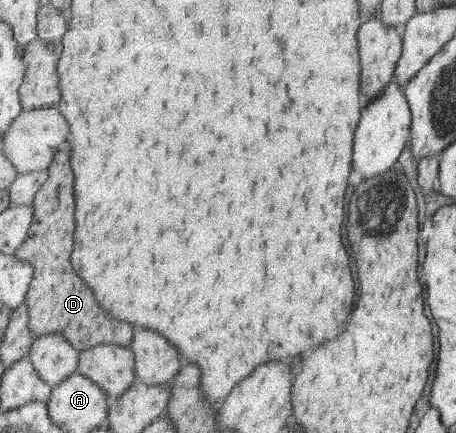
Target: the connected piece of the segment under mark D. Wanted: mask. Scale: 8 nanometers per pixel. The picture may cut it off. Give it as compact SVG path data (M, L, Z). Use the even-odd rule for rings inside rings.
M61 147L48 172L49 179L36 193L33 205L36 207L34 224L28 238L16 251L16 256L34 265L34 280L26 302L30 307L30 327L35 339L43 334L61 333L75 349L85 351L97 345L119 345L131 347L134 334L131 323L109 317L109 310L98 305L93 289L83 283L71 263L75 249L77 229L75 173L72 167L71 147ZM43 213L43 215L41 215ZM43 217L43 221L41 221ZM41 227L45 231L41 233Z

